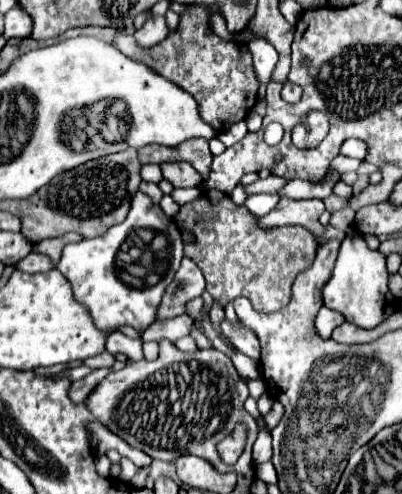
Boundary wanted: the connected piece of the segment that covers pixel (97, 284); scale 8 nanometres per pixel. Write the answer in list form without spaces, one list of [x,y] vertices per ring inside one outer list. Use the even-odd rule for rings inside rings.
[[[136,192],[136,196],[132,198],[132,208],[128,218],[118,224],[112,226],[106,234],[98,236],[98,238],[90,238],[90,240],[82,240],[78,244],[68,244],[62,252],[62,260],[58,262],[58,270],[68,276],[74,296],[76,300],[80,300],[82,304],[88,306],[94,324],[104,330],[104,332],[114,332],[118,326],[132,326],[140,332],[144,332],[144,328],[148,328],[152,322],[156,322],[156,308],[160,306],[160,298],[164,296],[164,290],[168,284],[172,284],[176,270],[180,268],[180,260],[182,260],[182,238],[180,238],[180,230],[176,228],[176,224],[162,212],[162,208],[158,204],[154,204],[148,196],[144,196],[144,192]],[[138,228],[152,228],[156,232],[162,232],[168,240],[170,240],[170,252],[174,252],[174,256],[170,256],[170,266],[168,272],[164,276],[160,276],[158,280],[152,280],[148,276],[144,278],[122,278],[120,274],[124,270],[120,270],[116,254],[120,244],[128,238],[130,232],[138,230]]]

